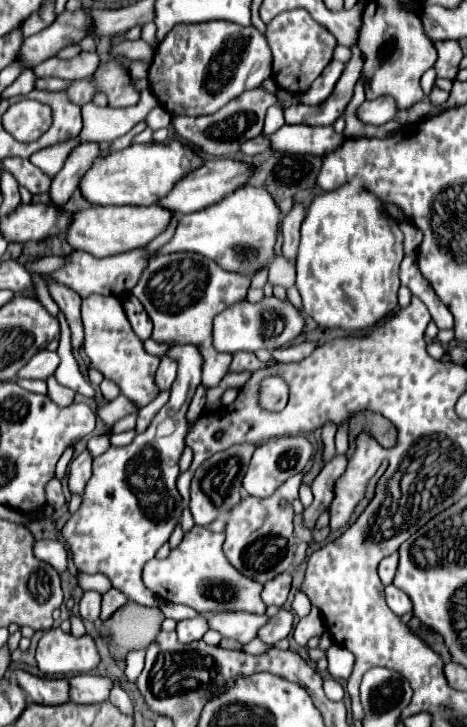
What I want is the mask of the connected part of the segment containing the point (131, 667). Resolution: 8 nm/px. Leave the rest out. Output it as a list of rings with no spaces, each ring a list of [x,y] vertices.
[[[133,650],[133,652],[127,654],[127,658],[125,658],[127,680],[135,682],[137,674],[141,674],[141,670],[143,670],[143,662],[145,662],[145,650]]]

